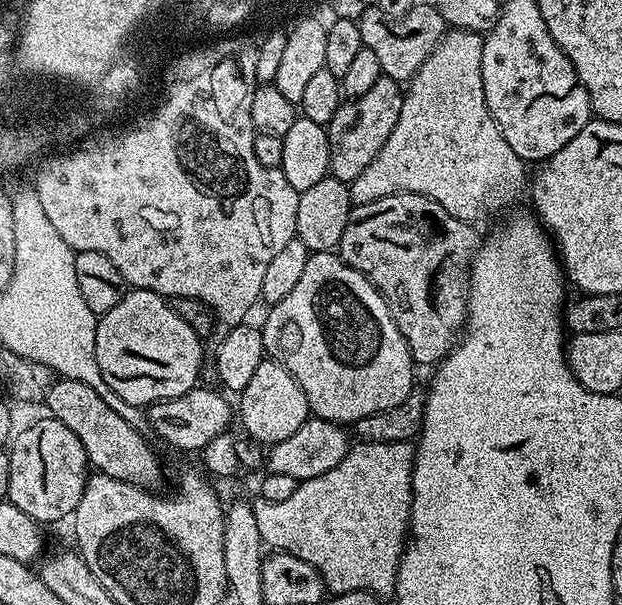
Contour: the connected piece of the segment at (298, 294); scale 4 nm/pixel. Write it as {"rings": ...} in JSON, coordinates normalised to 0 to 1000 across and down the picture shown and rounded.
{"rings":[[[539,417],[502,418],[466,488],[429,516],[431,526],[421,536],[426,585],[453,600],[453,607],[479,626],[479,640],[486,640],[486,653],[492,653],[500,688],[559,706],[576,693],[588,693],[588,686],[621,679],[621,673],[640,673],[646,660],[664,650],[666,598],[621,494],[614,494],[609,481]]]}

